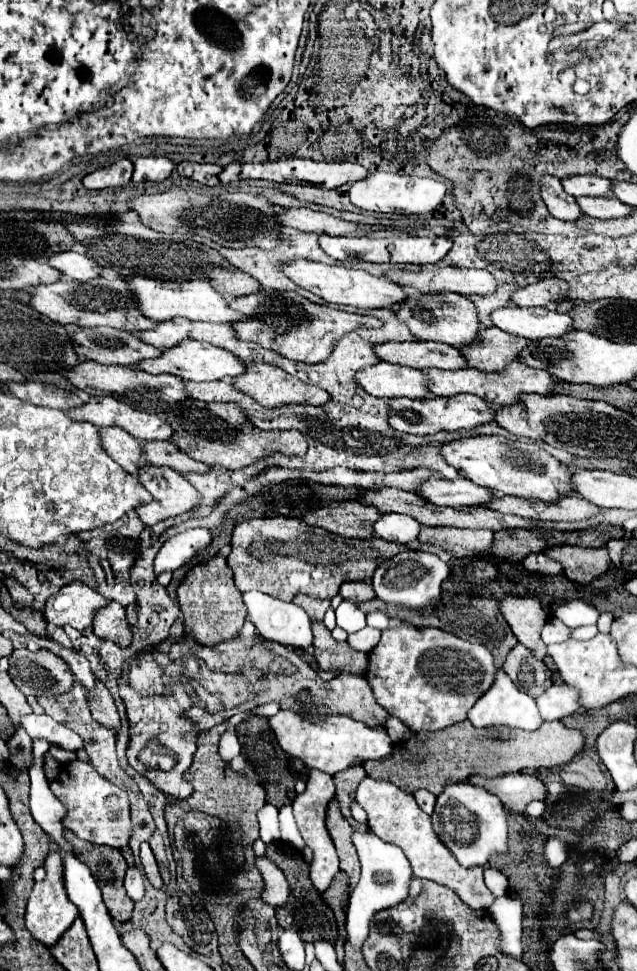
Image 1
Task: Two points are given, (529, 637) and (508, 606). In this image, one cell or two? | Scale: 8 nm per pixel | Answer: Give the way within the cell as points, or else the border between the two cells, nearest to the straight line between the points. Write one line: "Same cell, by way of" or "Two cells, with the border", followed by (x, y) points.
Same cell, by way of (517, 620)

